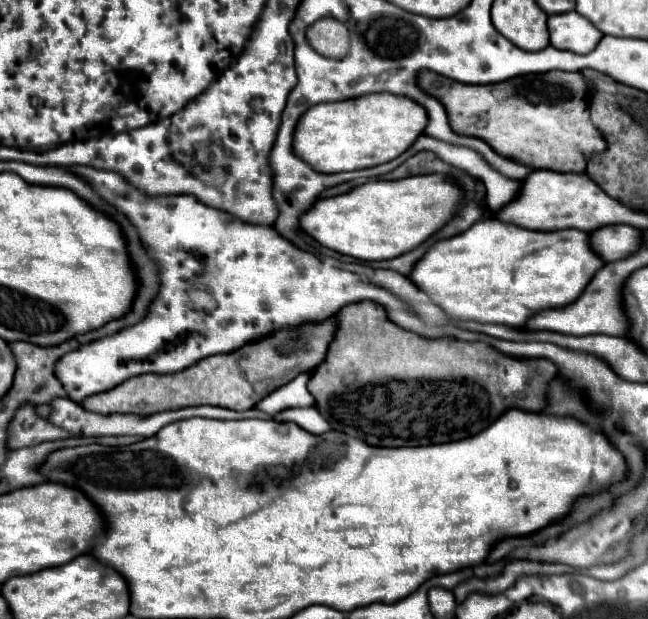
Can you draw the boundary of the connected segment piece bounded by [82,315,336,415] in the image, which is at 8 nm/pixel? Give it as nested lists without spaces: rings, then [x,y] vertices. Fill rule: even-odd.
[[[336,315],[324,321],[308,321],[296,327],[272,331],[252,343],[246,343],[242,349],[206,357],[196,365],[178,373],[132,377],[122,385],[114,387],[112,391],[88,397],[88,401],[82,405],[88,411],[96,411],[102,415],[110,415],[110,413],[152,415],[158,411],[182,409],[190,405],[216,405],[234,411],[252,409],[266,395],[290,383],[300,373],[314,371],[326,359],[328,345],[332,343],[336,333],[334,319]]]

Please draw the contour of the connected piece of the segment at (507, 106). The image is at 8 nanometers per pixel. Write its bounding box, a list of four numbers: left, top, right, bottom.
[420,71,606,173]

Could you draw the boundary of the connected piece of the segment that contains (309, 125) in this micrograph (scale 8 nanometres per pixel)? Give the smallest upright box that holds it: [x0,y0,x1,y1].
[294,93,426,173]

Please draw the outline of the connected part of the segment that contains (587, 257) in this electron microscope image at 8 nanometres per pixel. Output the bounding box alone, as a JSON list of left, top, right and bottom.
[410,217,606,327]

